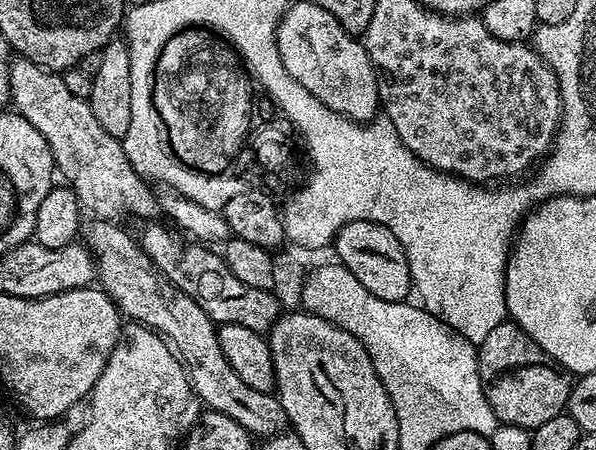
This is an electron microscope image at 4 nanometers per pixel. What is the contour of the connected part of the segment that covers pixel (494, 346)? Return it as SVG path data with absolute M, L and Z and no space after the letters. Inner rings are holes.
M497 331L487 333L484 343L480 344L479 351L477 364L484 380L485 396L495 417L501 423L532 429L543 425L543 421L551 421L551 417L562 414L566 410L571 379L568 374L558 370L552 362L525 363L522 367L515 368L510 375L501 375L509 363L509 355L505 352L505 339ZM496 374L501 376L497 379Z

